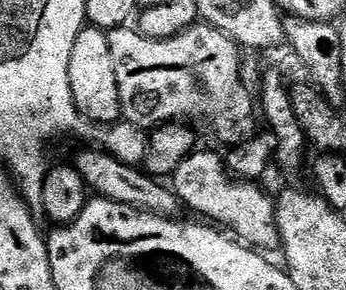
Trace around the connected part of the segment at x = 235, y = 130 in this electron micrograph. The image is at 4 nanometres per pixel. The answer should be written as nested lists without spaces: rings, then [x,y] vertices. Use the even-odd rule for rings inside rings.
[[[199,21],[171,39],[153,39],[130,25],[113,28],[109,36],[112,61],[116,65],[116,77],[122,98],[122,119],[125,122],[131,123],[133,127],[153,129],[167,123],[191,119],[186,121],[191,124],[207,123],[214,127],[219,141],[228,143],[227,145],[240,144],[255,134],[256,99],[255,96],[254,99],[250,96],[250,91],[242,80],[243,52],[238,44],[222,31]]]

